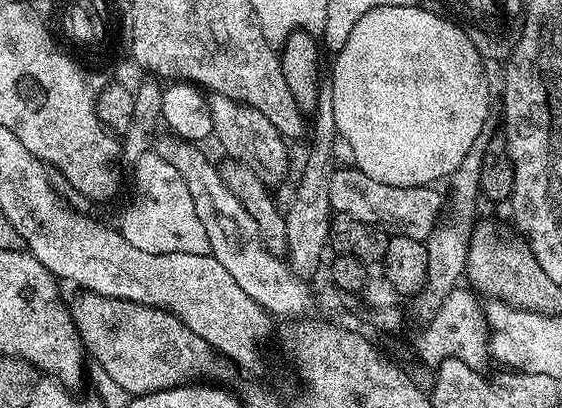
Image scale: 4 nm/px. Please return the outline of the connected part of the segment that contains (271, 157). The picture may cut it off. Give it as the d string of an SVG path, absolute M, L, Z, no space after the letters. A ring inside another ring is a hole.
M219 96L213 97L210 102L210 113L212 116L212 132L215 141L220 141L220 146L227 157L234 160L242 160L246 168L254 168L257 176L264 181L269 188L276 188L276 185L288 174L288 146L289 143L262 116L262 112L253 109L252 106L241 106L229 98Z

